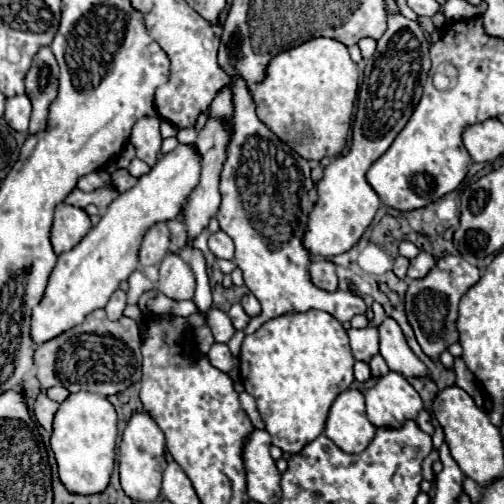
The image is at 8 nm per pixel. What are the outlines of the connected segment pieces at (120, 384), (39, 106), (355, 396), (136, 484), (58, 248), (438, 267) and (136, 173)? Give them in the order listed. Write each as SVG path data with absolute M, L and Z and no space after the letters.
M102 309L88 313L84 323L64 331L52 341L42 343L34 353L36 377L44 389L58 385L66 387L70 393L88 391L106 397L116 395L128 389L132 383L140 381L140 363L140 333L136 321L130 317L110 321Z
M42 47L34 55L30 71L26 75L26 95L32 101L32 119L28 133L38 133L46 127L48 105L54 101L56 91L58 91L58 63L50 47Z
M348 389L336 397L324 433L346 453L360 453L368 447L376 427L366 417L364 395L358 389Z
M136 411L122 433L120 443L120 485L136 501L154 501L160 495L162 473L166 467L164 433L148 411Z
M60 203L54 211L54 225L50 233L50 239L54 241L54 253L60 255L64 251L70 251L76 243L80 243L90 227L92 223L84 209Z
M458 255L442 257L424 279L408 281L406 315L408 315L408 321L414 329L414 333L416 333L420 347L434 361L438 361L438 355L444 349L448 349L450 343L458 341L458 331L456 331L458 303L460 303L460 297L478 281L480 281L478 267L470 265L466 259L462 259Z
M134 157L132 161L130 161L130 167L128 167L128 173L130 173L132 177L136 177L136 179L138 179L138 177L146 175L148 171L150 171L150 167L148 167L148 165L144 163L144 161L140 161L140 159L136 159L136 157Z

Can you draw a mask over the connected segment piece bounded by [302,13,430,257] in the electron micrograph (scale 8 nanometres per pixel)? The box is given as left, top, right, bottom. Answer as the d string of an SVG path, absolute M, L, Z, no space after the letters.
M390 13L388 29L378 41L374 61L366 61L364 81L358 91L358 111L354 117L350 151L348 155L338 155L330 165L326 165L322 179L316 183L318 201L308 215L306 231L302 237L304 249L310 255L332 257L346 253L370 227L380 207L380 197L368 185L366 171L378 157L388 151L396 135L408 123L422 97L422 85L426 83L428 69L428 41L422 27L400 13Z

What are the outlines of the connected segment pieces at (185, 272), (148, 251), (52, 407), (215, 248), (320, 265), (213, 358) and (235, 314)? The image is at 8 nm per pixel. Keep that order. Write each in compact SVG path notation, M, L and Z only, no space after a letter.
M170 253L160 265L158 291L162 291L166 297L174 301L184 301L194 297L194 287L196 281L190 265L180 255Z
M156 223L148 229L148 233L142 239L140 253L138 253L140 265L148 267L148 265L154 265L154 263L160 263L168 253L170 253L168 227L166 227L166 223Z
M40 393L40 395L36 397L32 409L34 409L34 415L36 415L38 423L40 423L46 431L52 431L52 419L54 419L54 415L56 415L56 411L58 411L58 403L52 401L46 393Z
M224 231L212 233L208 239L208 247L218 259L232 259L234 257L234 243Z
M322 259L322 261L314 261L310 263L308 267L308 273L310 273L310 279L316 287L332 293L332 291L338 291L338 279L336 279L336 265L328 259Z
M214 343L212 345L212 349L208 351L208 361L216 367L216 369L220 369L220 371L224 371L224 373L232 373L234 371L234 367L236 367L236 359L230 355L230 351L228 351L228 345L224 345L224 343Z
M232 305L230 307L230 311L228 311L228 317L230 317L230 321L232 321L232 325L234 325L234 329L244 329L246 325L248 325L248 321L250 321L250 317L244 313L244 309L242 309L242 305Z

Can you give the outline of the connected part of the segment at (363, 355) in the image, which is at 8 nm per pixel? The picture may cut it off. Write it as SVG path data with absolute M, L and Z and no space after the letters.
M364 327L364 329L348 329L350 347L354 353L354 359L358 361L370 361L378 353L378 331L376 327Z

